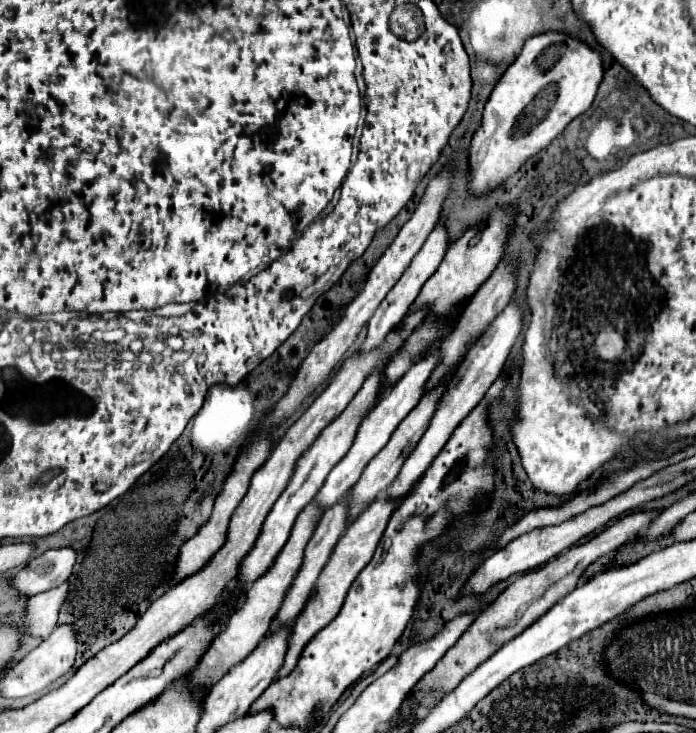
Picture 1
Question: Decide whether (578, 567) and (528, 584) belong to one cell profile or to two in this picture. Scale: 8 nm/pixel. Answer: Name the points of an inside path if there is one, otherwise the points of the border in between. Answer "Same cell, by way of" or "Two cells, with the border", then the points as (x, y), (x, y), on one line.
Same cell, by way of (583, 563), (587, 554)

